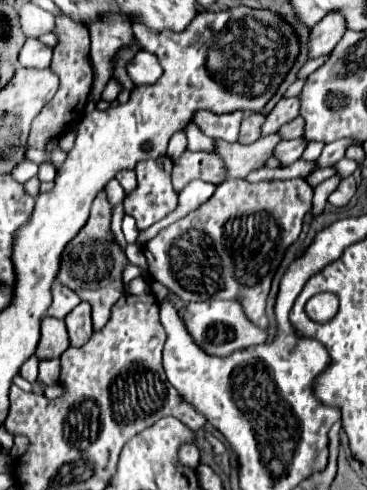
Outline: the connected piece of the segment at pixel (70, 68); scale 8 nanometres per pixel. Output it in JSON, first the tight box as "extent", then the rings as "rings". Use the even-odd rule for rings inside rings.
{"extent":[28,17,92,149],"rings":[[[56,17],[56,29],[54,33],[60,37],[60,43],[54,47],[54,59],[50,69],[60,77],[60,89],[54,95],[54,99],[34,117],[32,129],[28,135],[28,145],[34,149],[44,149],[48,137],[60,135],[68,123],[82,119],[84,115],[84,105],[90,93],[92,85],[92,71],[88,65],[88,49],[90,49],[90,35],[88,29],[68,17]],[[80,103],[80,115],[76,113],[76,107]]]}

